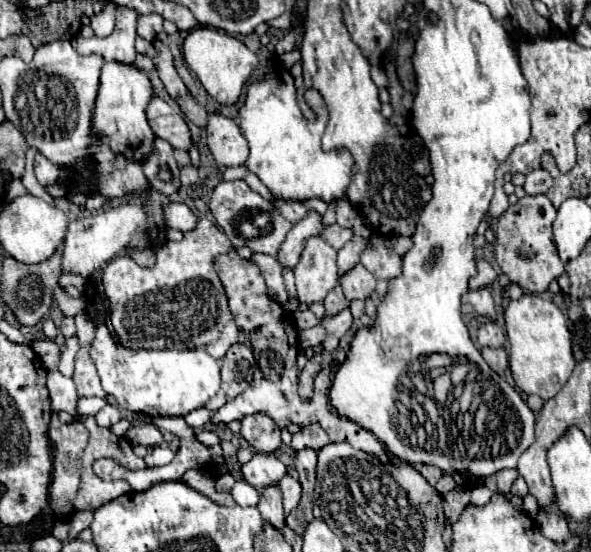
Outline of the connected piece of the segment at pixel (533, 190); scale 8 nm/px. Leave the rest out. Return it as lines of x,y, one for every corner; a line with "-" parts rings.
544,168
532,170
532,172
526,176
526,182
524,182
524,190
526,190
526,194
530,194
530,196
534,196
534,194
544,194
550,186
552,186
552,176
550,176

